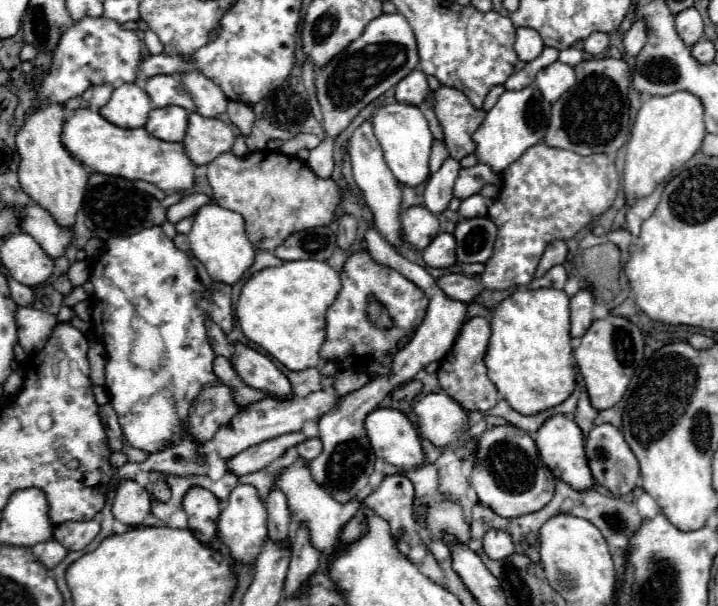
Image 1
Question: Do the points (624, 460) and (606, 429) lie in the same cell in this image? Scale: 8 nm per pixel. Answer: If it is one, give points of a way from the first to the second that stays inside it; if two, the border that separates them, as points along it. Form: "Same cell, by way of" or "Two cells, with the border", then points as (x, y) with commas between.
Same cell, by way of (613, 446)

